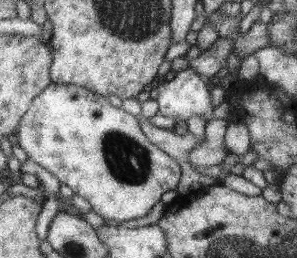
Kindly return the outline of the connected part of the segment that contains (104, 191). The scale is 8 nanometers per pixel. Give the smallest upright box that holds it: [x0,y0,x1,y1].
[18,83,182,222]

